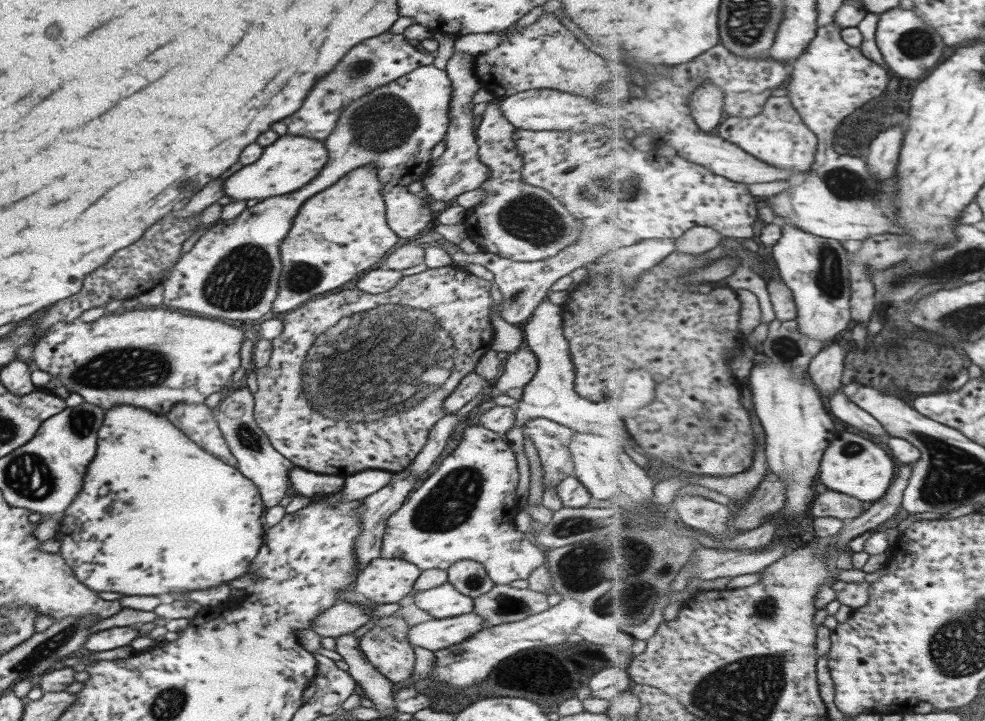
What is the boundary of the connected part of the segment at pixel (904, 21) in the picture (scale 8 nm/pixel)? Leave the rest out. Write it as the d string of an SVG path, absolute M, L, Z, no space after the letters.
M895 8L879 15L875 32L876 45L883 56L884 62L891 72L897 72L903 78L917 80L927 74L927 70L935 68L943 58L947 44L942 34L923 18L919 18L915 10Z

